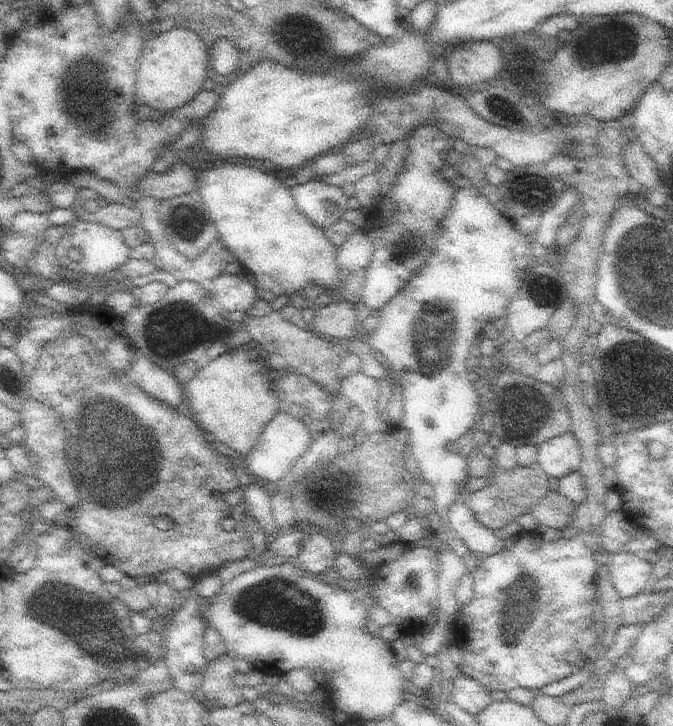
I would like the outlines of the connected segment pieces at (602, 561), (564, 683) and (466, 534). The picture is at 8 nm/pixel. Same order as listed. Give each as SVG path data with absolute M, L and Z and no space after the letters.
M625 550L601 554L597 564L607 568L611 584L621 598L635 598L643 590L651 590L651 582L655 580L653 564Z
M589 658L577 672L573 672L569 678L561 680L561 682L555 682L555 684L547 684L543 686L541 690L527 690L527 688L515 688L511 690L507 696L509 700L517 702L517 704L523 704L523 706L529 706L537 696L553 696L553 698L559 698L575 688L579 688L581 684L585 684L593 672L593 658Z
M465 496L457 498L449 506L449 524L455 530L457 538L469 550L469 556L477 560L477 564L487 556L495 556L497 552L503 550L503 540L495 538L493 530L485 528L481 522L475 520L473 512L465 502Z

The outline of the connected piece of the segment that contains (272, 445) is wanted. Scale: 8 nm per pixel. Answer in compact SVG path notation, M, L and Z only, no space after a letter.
M281 408L277 412L277 416L265 426L259 442L255 444L255 448L251 450L249 458L245 458L243 466L245 470L253 472L255 476L261 476L265 480L271 482L279 482L283 480L291 468L307 454L307 450L311 448L311 438L309 438L309 424L303 422L301 418L293 418L291 414L287 414L285 408Z

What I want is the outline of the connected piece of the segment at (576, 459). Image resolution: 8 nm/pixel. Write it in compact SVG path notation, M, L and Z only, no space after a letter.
M571 430L539 444L537 454L537 464L549 474L549 478L555 476L561 480L581 468L581 446Z

